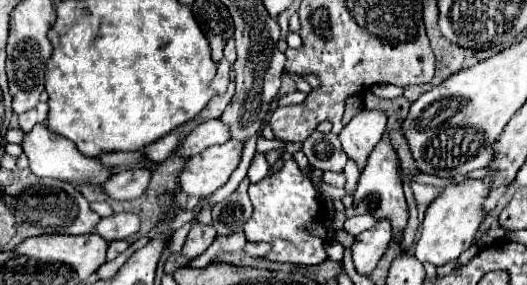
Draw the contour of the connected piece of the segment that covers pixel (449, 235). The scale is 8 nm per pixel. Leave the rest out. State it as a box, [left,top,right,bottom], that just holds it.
[414,180,490,268]

